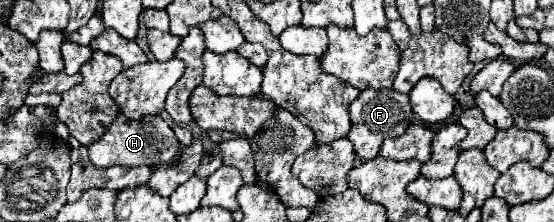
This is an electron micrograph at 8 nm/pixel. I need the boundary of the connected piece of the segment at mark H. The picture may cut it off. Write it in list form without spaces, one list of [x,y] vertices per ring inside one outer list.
[[[118,112],[116,120],[106,128],[104,136],[88,146],[88,158],[96,168],[110,168],[114,164],[120,166],[150,166],[172,160],[180,148],[180,140],[176,138],[170,124],[160,116],[146,116],[146,120],[128,120],[122,112]]]

